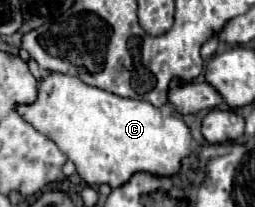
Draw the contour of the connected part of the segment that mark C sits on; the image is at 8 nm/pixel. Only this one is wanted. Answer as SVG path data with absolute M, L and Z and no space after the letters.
M47 74L43 82L39 82L39 98L35 104L19 108L19 114L33 124L41 134L51 138L59 150L77 166L79 176L91 184L109 184L111 188L119 188L131 180L135 172L149 172L153 176L175 176L181 170L181 160L191 156L193 152L193 136L189 126L173 114L165 114L161 108L147 104L145 100L133 100L115 96L107 90L93 88L83 84L77 76L67 74Z

